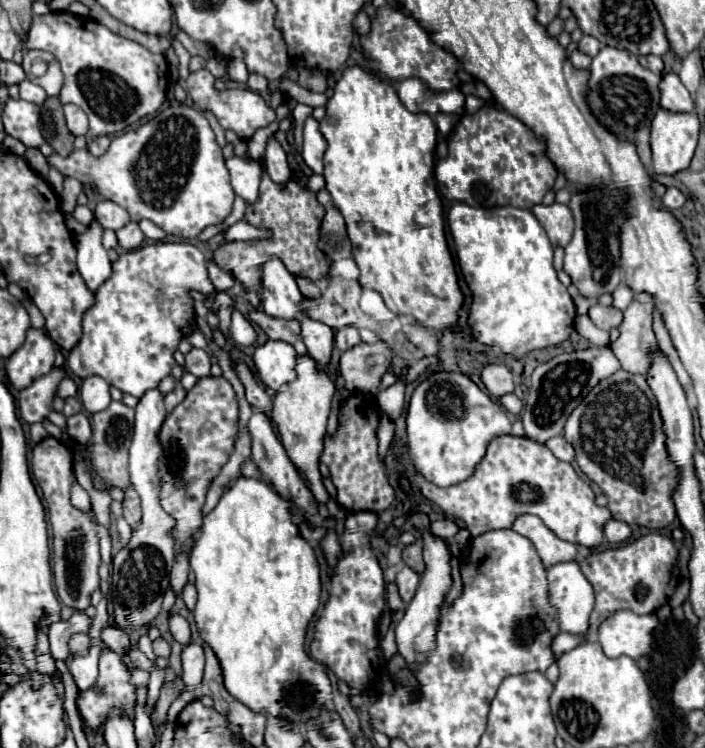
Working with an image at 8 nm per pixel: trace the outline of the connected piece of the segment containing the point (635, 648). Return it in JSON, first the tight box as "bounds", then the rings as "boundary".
{"bounds":[598,611,658,659],"boundary":[[[620,611],[608,617],[598,629],[598,641],[610,659],[628,655],[640,659],[650,653],[658,619],[654,615],[636,615]]]}

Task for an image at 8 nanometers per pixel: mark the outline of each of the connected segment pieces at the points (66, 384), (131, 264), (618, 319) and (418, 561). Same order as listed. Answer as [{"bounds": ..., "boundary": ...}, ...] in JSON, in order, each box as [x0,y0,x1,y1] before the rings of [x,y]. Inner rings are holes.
[{"bounds":[58,377,78,399],"boundary":[[[66,377],[62,383],[60,383],[60,387],[58,387],[58,395],[64,399],[64,397],[70,397],[70,395],[78,395],[78,385],[70,379],[70,377]]]},{"bounds":[68,243,214,397],"boundary":[[[156,243],[144,245],[136,251],[122,253],[116,263],[112,263],[112,277],[100,285],[96,291],[96,303],[84,313],[82,329],[84,335],[78,341],[76,349],[70,351],[68,365],[80,379],[98,375],[108,385],[114,385],[122,393],[142,397],[144,391],[158,387],[158,383],[170,375],[174,367],[174,351],[182,337],[192,333],[194,325],[194,305],[188,297],[188,291],[212,293],[214,285],[208,279],[206,259],[202,251],[190,243]]]},{"bounds":[588,303,624,331],"boundary":[[[600,303],[592,305],[590,311],[588,311],[588,315],[590,315],[592,323],[594,323],[598,329],[604,329],[604,331],[610,331],[610,329],[620,327],[620,323],[622,323],[622,319],[624,319],[624,315],[622,315],[620,309],[616,309],[616,307],[606,307],[606,305],[600,305]]]},{"bounds":[402,543,424,575],"boundary":[[[412,543],[412,545],[406,545],[404,551],[402,551],[402,559],[408,567],[412,567],[418,575],[424,571],[424,561],[422,561],[422,545],[418,543]]]}]

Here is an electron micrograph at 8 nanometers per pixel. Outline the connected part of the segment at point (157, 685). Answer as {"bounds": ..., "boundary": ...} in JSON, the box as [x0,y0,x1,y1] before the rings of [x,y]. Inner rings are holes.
{"bounds":[144,669,164,715],"boundary":[[[155,669],[150,673],[150,681],[148,685],[147,701],[144,711],[146,715],[152,715],[154,713],[155,704],[159,698],[160,690],[163,685],[164,669]]]}

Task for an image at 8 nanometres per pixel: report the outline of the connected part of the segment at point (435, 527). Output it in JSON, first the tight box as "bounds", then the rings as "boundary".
{"bounds":[428,519,458,539],"boundary":[[[442,519],[442,521],[432,521],[428,531],[436,537],[442,537],[442,539],[452,539],[456,533],[458,533],[458,525],[452,521],[452,519]]]}

